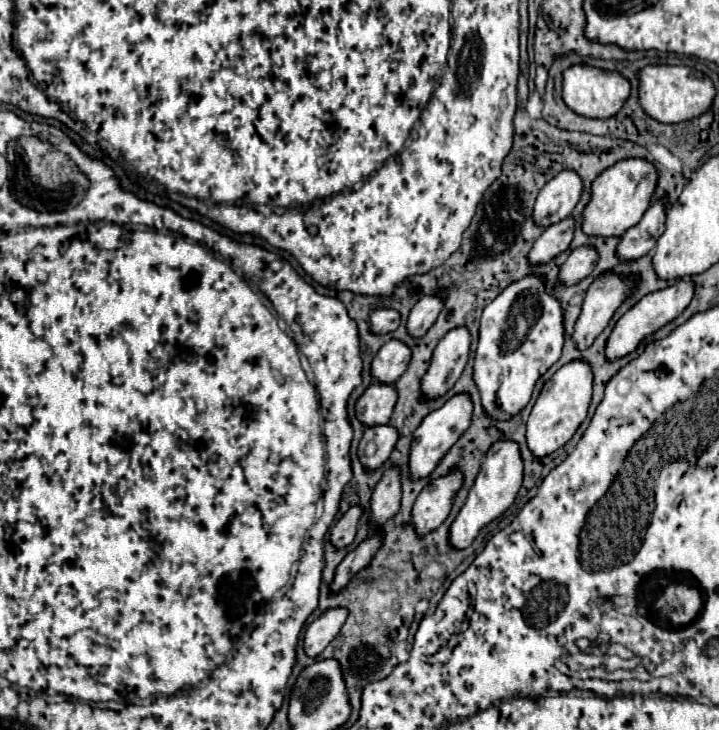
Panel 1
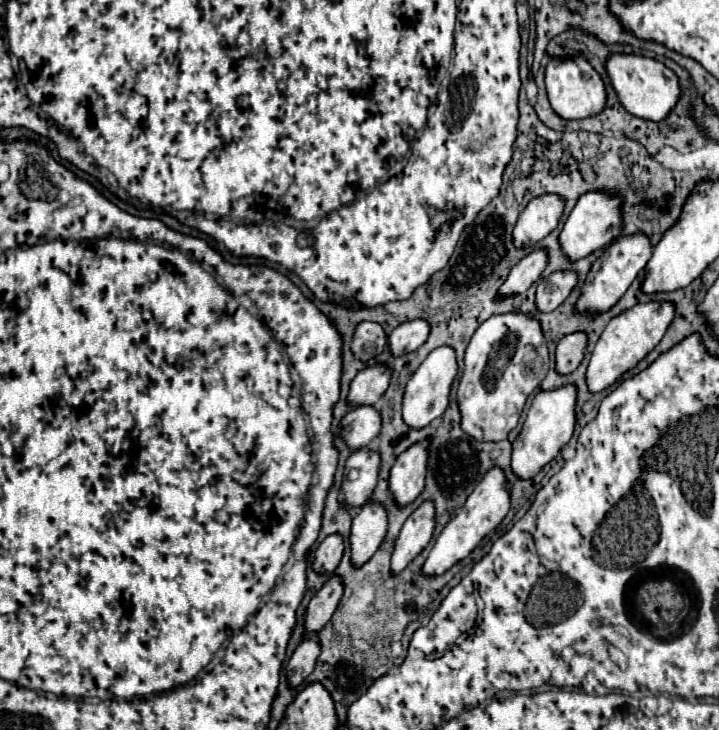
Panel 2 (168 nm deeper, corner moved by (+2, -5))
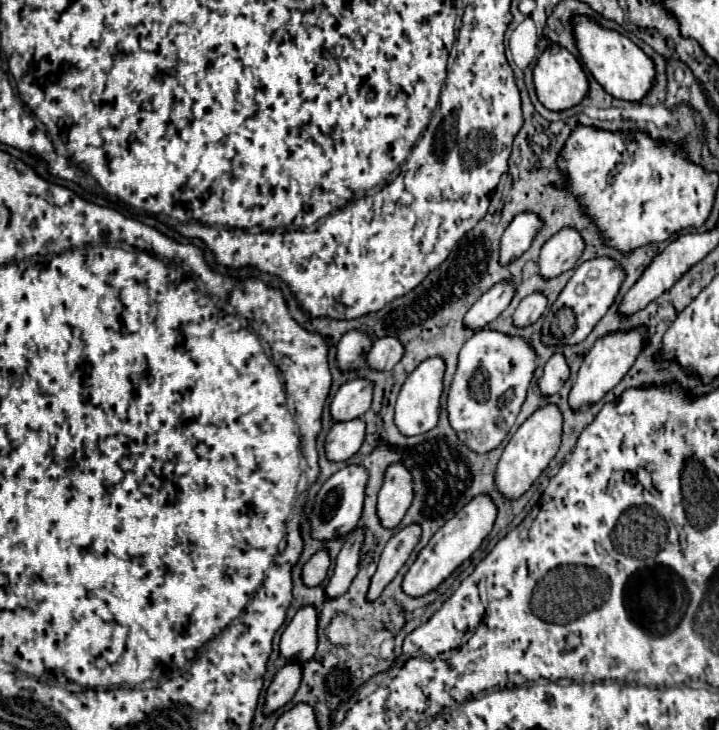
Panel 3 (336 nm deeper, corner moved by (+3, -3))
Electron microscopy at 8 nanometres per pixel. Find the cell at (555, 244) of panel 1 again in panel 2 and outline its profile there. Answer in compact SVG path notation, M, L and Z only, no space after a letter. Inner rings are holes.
M541 249L531 251L527 257L523 257L509 273L509 277L505 279L505 283L499 287L497 291L497 299L505 299L517 293L527 291L543 273L547 265L547 255Z

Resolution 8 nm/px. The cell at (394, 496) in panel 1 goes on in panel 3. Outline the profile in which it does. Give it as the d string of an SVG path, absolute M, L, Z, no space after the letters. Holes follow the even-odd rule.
M356 527L342 545L342 551L336 557L336 567L334 567L334 575L326 587L326 595L328 597L338 597L342 593L348 591L348 585L352 583L352 579L358 573L358 565L360 565L360 545L364 543L364 533L360 533L360 527Z

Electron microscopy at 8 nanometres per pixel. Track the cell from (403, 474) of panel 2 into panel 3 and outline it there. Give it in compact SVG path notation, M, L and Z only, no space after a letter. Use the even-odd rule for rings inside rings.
M402 463L390 465L378 493L378 517L384 527L396 527L412 503L412 473Z

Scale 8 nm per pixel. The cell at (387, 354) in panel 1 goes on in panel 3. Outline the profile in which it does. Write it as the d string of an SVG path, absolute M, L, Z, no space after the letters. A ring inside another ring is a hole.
M354 379L344 383L332 399L330 413L334 421L350 421L362 417L372 403L372 381Z

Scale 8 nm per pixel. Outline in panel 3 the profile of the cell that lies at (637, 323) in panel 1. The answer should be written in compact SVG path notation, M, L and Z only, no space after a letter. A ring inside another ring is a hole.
M640 325L636 329L606 333L604 337L600 337L600 341L596 341L594 347L584 357L584 363L570 391L570 407L578 409L582 405L592 405L600 401L610 389L614 389L620 383L620 379L634 365L636 357L642 353L642 349L644 349L644 329L640 329Z

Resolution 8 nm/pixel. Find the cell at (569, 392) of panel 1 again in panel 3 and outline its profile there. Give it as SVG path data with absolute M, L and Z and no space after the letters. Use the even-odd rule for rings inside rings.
M548 403L540 409L536 409L512 435L508 445L504 447L504 453L500 457L500 463L496 467L496 485L500 493L506 499L518 499L522 493L530 489L530 485L538 479L538 475L548 467L550 459L558 453L562 439L562 413L556 409L556 405Z

